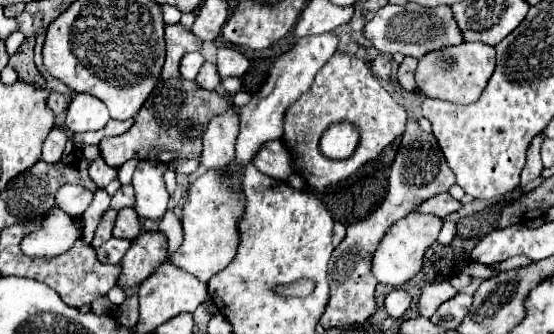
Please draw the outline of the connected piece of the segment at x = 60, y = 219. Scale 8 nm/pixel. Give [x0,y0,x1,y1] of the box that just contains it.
[20,206,82,258]

